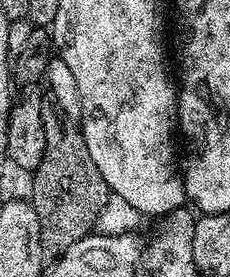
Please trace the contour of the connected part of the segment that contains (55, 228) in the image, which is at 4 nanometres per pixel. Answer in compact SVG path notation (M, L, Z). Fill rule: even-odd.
M46 95L41 105L47 150L43 150L43 162L39 162L31 174L31 203L35 214L39 214L42 249L56 258L96 229L100 212L107 206L110 190L107 182L103 182L103 174L99 174L99 166L95 166L91 159L80 127L61 112L59 102L55 102L53 96Z

